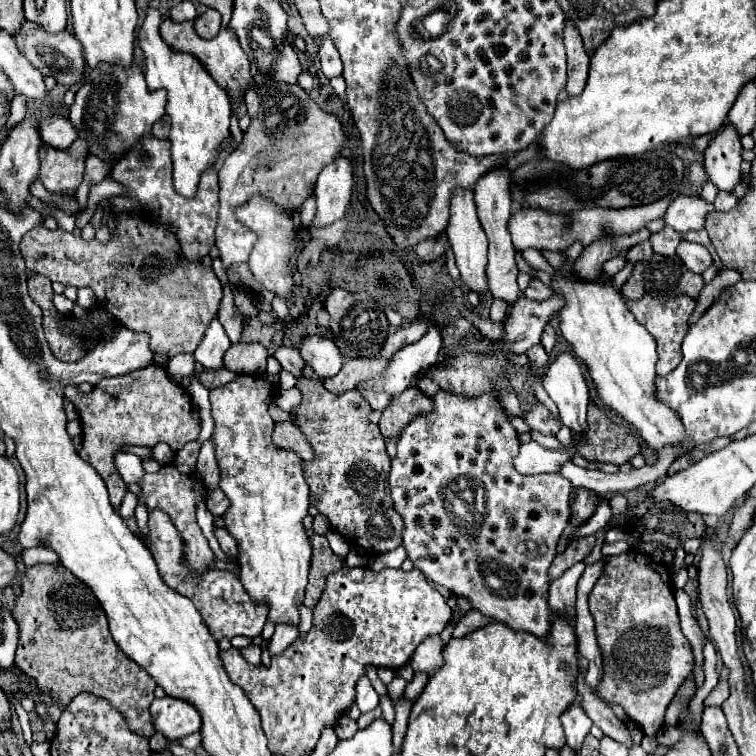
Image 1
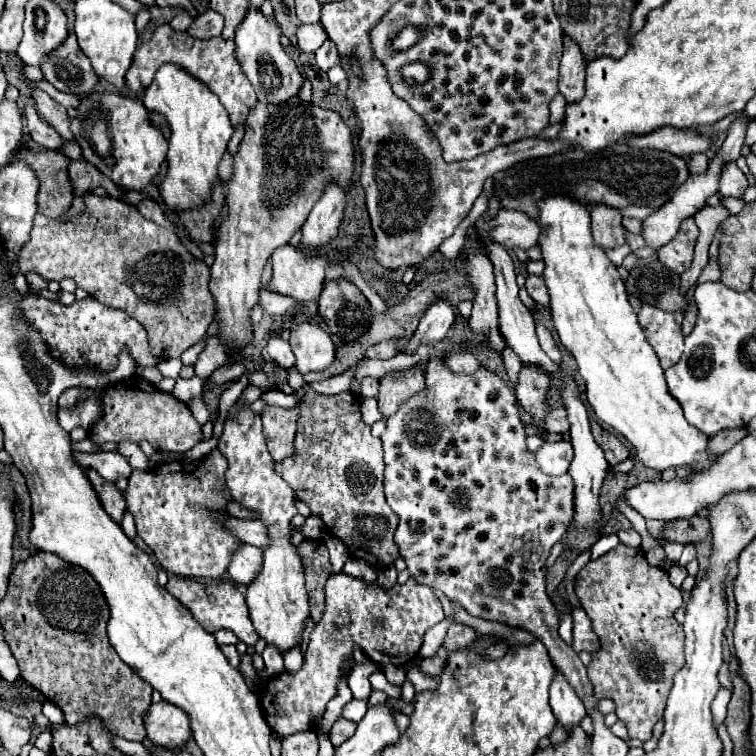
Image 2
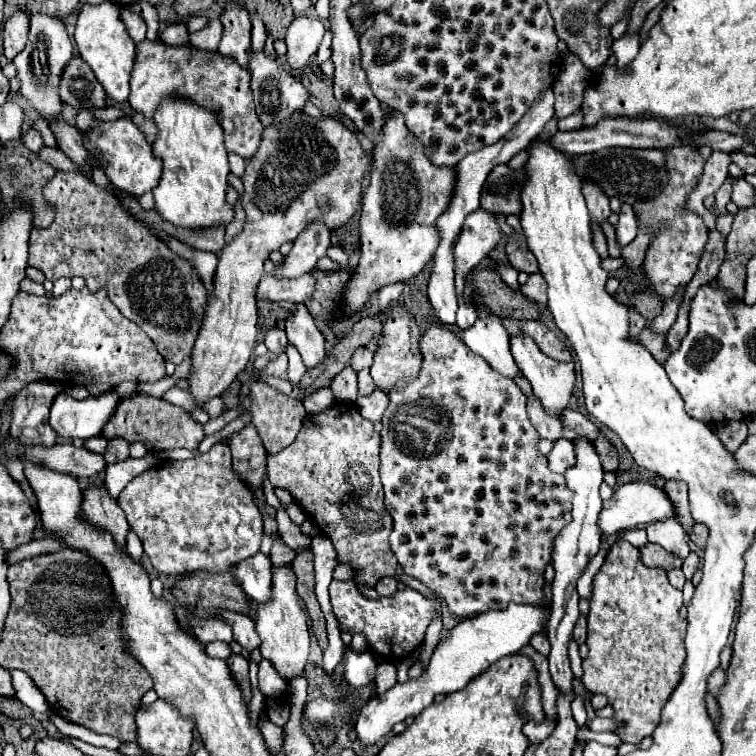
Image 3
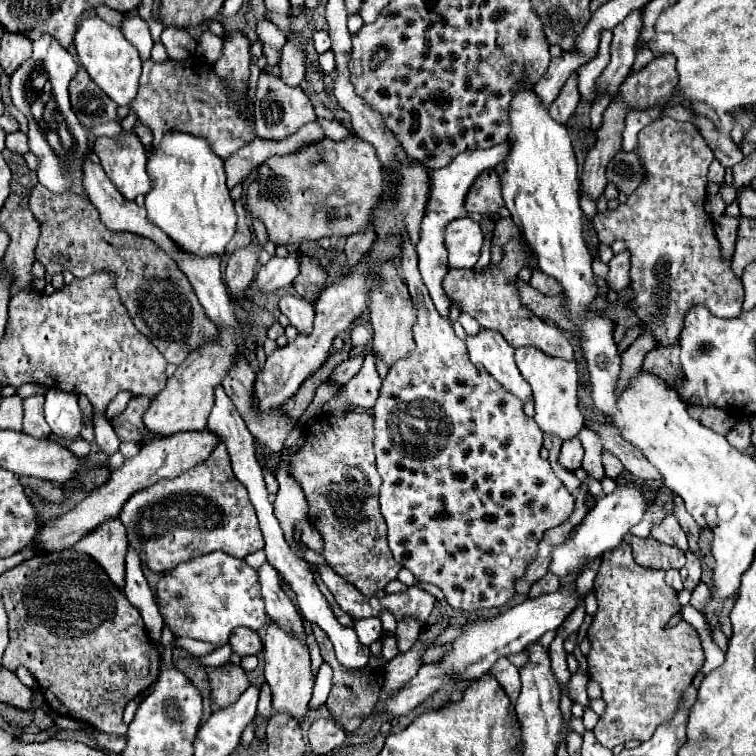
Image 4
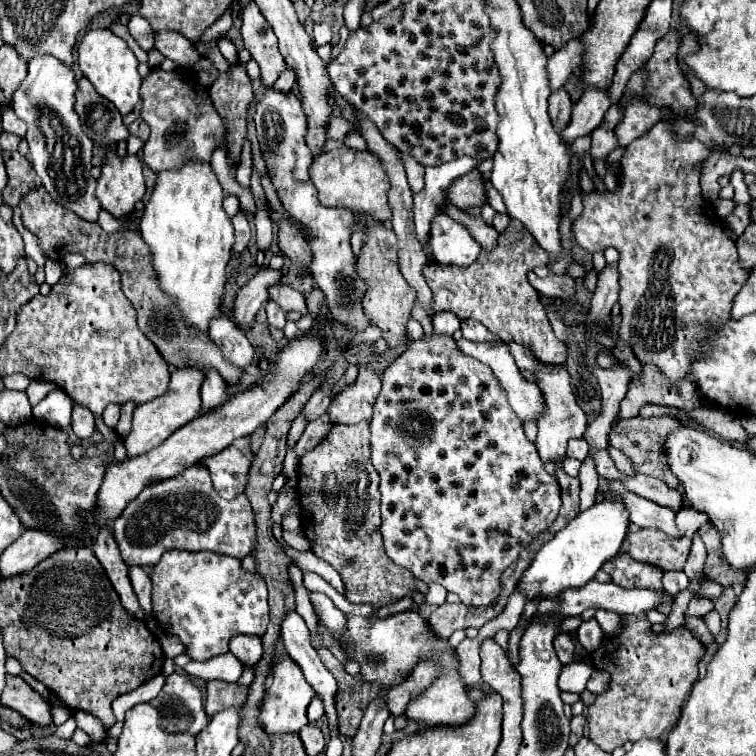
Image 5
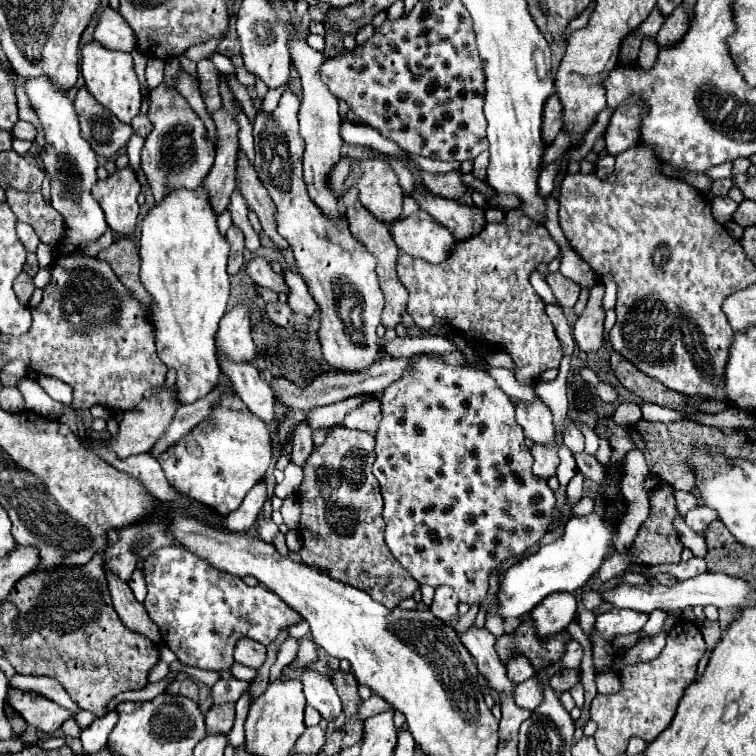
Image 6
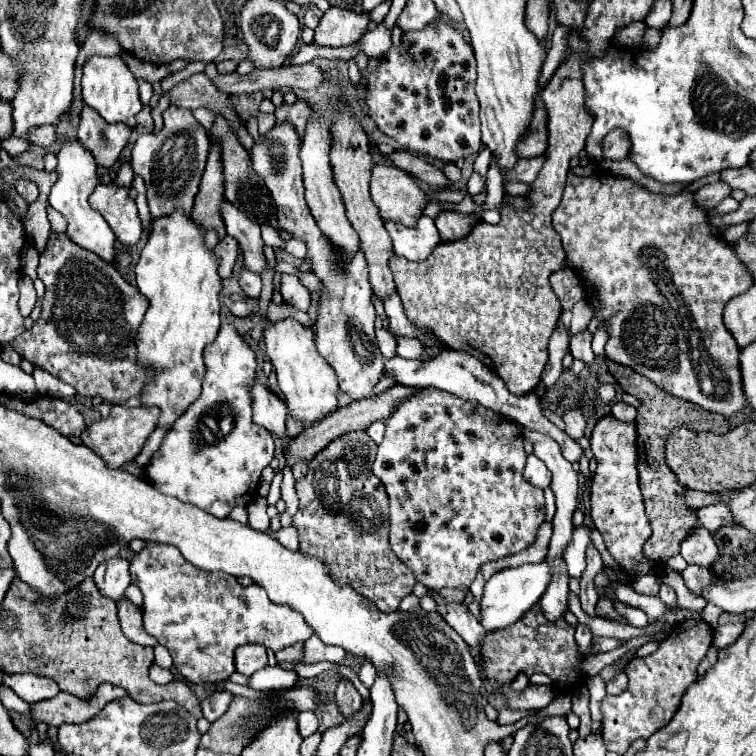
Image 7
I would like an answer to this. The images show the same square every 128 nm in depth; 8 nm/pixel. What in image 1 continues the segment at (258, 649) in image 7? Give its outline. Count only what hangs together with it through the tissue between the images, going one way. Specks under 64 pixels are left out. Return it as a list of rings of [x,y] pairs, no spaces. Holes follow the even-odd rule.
[[[152,510],[148,516],[148,526],[150,526],[150,540],[148,540],[150,552],[158,564],[162,580],[172,590],[180,592],[182,596],[190,598],[192,604],[196,604],[196,610],[204,616],[204,622],[208,624],[214,640],[234,638],[234,636],[248,636],[248,638],[260,636],[264,622],[266,622],[268,608],[264,608],[264,604],[252,604],[248,592],[244,590],[244,586],[240,584],[236,574],[232,574],[228,570],[206,570],[204,574],[198,574],[198,572],[192,572],[190,568],[186,568],[182,564],[184,546],[182,546],[180,534],[168,520],[168,514],[164,514],[160,510]]]

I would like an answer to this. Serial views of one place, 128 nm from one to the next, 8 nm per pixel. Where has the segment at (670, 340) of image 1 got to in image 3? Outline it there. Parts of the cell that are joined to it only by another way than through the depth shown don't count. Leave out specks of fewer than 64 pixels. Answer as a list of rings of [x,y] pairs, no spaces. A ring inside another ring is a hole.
[[[646,324],[646,328],[644,328],[642,334],[640,334],[640,344],[642,344],[648,352],[652,352],[652,356],[654,356],[656,360],[660,360],[660,364],[664,364],[664,362],[668,360],[664,342],[666,342],[666,336],[654,334],[654,332],[650,330],[650,324]]]

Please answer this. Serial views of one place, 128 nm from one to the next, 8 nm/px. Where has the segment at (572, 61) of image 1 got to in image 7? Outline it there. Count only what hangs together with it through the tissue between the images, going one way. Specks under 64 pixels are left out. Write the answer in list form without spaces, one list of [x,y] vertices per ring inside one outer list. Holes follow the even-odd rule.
[[[538,104],[534,108],[532,114],[532,122],[530,122],[530,130],[524,136],[524,140],[520,140],[516,144],[516,154],[520,158],[534,158],[534,156],[542,156],[548,148],[548,136],[546,136],[546,112],[544,106]]]

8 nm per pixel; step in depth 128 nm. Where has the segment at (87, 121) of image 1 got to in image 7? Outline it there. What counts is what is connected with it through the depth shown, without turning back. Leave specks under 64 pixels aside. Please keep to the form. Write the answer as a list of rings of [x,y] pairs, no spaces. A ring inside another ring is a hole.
[[[98,184],[90,196],[94,210],[110,224],[116,238],[124,246],[134,246],[142,236],[136,202],[128,196],[128,188],[116,184]]]

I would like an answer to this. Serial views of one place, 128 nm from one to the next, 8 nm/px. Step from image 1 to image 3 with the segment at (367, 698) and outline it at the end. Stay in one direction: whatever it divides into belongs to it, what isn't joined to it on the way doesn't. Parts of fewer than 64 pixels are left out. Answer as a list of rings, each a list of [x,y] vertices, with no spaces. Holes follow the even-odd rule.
[[[346,646],[342,662],[344,662],[344,676],[354,688],[374,680],[376,660],[370,652],[356,652],[356,650],[350,650],[350,646]]]

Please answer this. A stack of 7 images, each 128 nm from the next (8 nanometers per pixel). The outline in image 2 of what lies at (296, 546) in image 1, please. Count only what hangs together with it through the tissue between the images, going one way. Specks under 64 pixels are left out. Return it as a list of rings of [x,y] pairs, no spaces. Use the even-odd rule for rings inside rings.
[[[232,406],[228,420],[224,424],[224,432],[218,440],[218,448],[224,452],[228,460],[226,484],[230,488],[232,498],[242,506],[260,510],[260,520],[268,528],[270,546],[264,550],[262,572],[258,574],[254,584],[248,586],[246,604],[258,636],[264,638],[266,644],[276,646],[280,654],[284,654],[300,646],[304,620],[310,616],[308,596],[304,588],[304,568],[300,564],[296,548],[290,544],[290,520],[294,514],[298,514],[298,510],[294,508],[296,494],[292,492],[292,488],[288,488],[282,476],[276,476],[274,460],[270,458],[266,440],[262,436],[260,416],[254,414],[250,406],[242,410],[236,410]]]

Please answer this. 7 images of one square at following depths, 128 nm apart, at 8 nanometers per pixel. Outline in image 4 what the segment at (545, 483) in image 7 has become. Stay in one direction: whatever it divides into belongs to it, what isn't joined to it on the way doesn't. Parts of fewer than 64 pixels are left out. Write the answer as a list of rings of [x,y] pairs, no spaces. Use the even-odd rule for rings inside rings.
[[[516,348],[514,358],[520,374],[532,386],[534,408],[536,408],[534,420],[540,426],[540,430],[546,436],[556,436],[560,440],[574,438],[576,432],[580,432],[584,426],[584,416],[578,410],[578,398],[576,398],[576,388],[578,388],[576,364],[564,362],[560,358],[548,358],[544,356],[544,352],[536,348]]]

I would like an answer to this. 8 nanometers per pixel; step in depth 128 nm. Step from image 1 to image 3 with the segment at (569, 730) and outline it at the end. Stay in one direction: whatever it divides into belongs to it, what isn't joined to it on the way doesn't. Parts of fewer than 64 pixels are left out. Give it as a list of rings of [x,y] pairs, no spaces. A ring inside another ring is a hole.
[[[578,438],[574,440],[576,444],[576,464],[572,468],[568,468],[568,472],[564,474],[566,476],[566,482],[568,482],[568,488],[572,490],[572,522],[568,526],[562,528],[562,532],[558,534],[558,538],[554,540],[554,552],[552,552],[552,564],[554,564],[554,570],[556,570],[556,576],[554,576],[554,582],[552,582],[552,602],[550,602],[550,608],[552,608],[552,616],[548,620],[548,630],[546,630],[546,636],[552,644],[552,650],[548,654],[548,660],[550,660],[550,674],[552,674],[552,680],[556,684],[556,688],[560,692],[572,692],[572,670],[570,670],[570,660],[568,660],[568,642],[572,638],[572,630],[576,626],[576,620],[580,616],[578,612],[578,592],[576,592],[576,582],[578,578],[584,574],[588,562],[598,554],[600,550],[600,530],[596,528],[596,520],[598,520],[598,514],[602,510],[602,498],[598,494],[598,488],[602,484],[602,478],[604,478],[604,470],[602,470],[602,464],[600,464],[600,458],[596,456],[596,450],[594,450],[594,444],[590,444],[588,440],[584,438]]]

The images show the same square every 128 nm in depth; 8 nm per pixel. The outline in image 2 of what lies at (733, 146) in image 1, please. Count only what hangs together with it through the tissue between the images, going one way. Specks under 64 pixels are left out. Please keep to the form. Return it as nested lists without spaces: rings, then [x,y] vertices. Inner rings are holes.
[[[732,162],[726,164],[722,168],[722,176],[720,176],[720,194],[726,196],[734,196],[734,198],[742,198],[742,194],[748,188],[748,180],[746,176],[740,172],[740,168]]]

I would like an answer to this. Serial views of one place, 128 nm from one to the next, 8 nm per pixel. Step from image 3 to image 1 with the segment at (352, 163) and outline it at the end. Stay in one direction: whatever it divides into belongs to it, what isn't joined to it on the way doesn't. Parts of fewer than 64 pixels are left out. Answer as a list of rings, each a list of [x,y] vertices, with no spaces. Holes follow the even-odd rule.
[[[264,84],[256,90],[248,90],[246,108],[252,122],[244,132],[240,146],[226,158],[222,170],[218,172],[220,212],[216,226],[216,248],[220,250],[224,270],[230,270],[238,262],[248,262],[256,244],[256,234],[236,220],[234,210],[244,206],[254,194],[260,194],[268,202],[282,206],[292,214],[298,212],[304,200],[314,192],[320,170],[334,162],[346,144],[346,134],[340,120],[334,114],[320,110],[308,92],[304,92],[298,84],[292,88],[276,84],[276,96],[264,96],[266,90],[270,88]]]

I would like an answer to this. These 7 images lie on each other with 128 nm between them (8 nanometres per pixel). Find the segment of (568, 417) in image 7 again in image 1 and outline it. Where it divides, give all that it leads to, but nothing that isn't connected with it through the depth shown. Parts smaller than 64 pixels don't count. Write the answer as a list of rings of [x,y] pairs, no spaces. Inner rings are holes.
[[[528,442],[520,446],[520,454],[514,460],[514,468],[520,474],[542,474],[542,472],[558,472],[570,460],[568,450],[548,450],[536,442]]]

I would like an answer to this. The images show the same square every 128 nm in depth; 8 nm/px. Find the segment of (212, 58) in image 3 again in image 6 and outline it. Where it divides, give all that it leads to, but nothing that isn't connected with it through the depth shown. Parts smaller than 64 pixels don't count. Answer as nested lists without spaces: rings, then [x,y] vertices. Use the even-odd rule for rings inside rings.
[[[160,84],[158,88],[150,90],[148,98],[148,118],[154,124],[154,130],[146,136],[142,146],[142,172],[146,174],[154,200],[160,202],[176,188],[196,190],[202,184],[214,164],[214,144],[206,134],[204,122],[176,92],[176,88]]]

